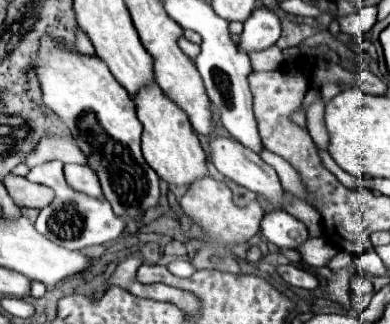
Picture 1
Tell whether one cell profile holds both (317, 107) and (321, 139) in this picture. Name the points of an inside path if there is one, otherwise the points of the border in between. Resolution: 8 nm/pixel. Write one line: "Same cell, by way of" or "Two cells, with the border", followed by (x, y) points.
Same cell, by way of (314, 123)

